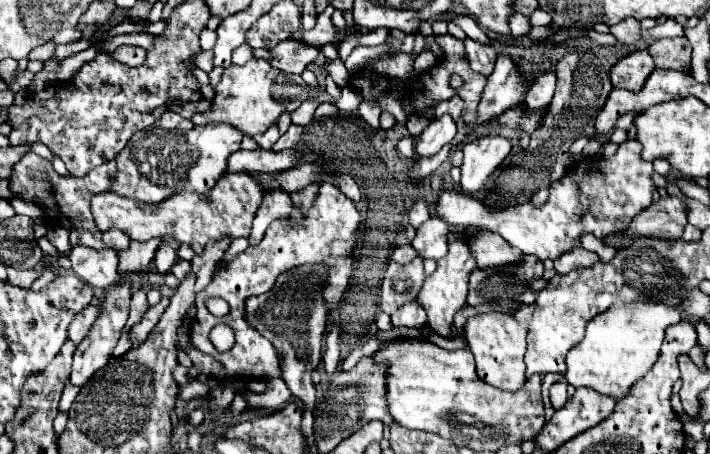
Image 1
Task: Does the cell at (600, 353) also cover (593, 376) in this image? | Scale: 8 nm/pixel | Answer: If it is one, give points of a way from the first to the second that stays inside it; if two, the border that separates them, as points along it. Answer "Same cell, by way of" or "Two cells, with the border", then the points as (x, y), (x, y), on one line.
Same cell, by way of (597, 381)

